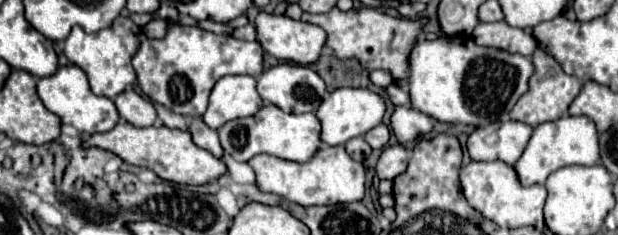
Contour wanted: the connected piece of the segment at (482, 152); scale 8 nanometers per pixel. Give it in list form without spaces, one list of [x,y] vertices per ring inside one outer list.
[[[494,121],[478,127],[468,137],[468,155],[472,161],[504,161],[514,165],[522,155],[532,127],[522,121]]]

